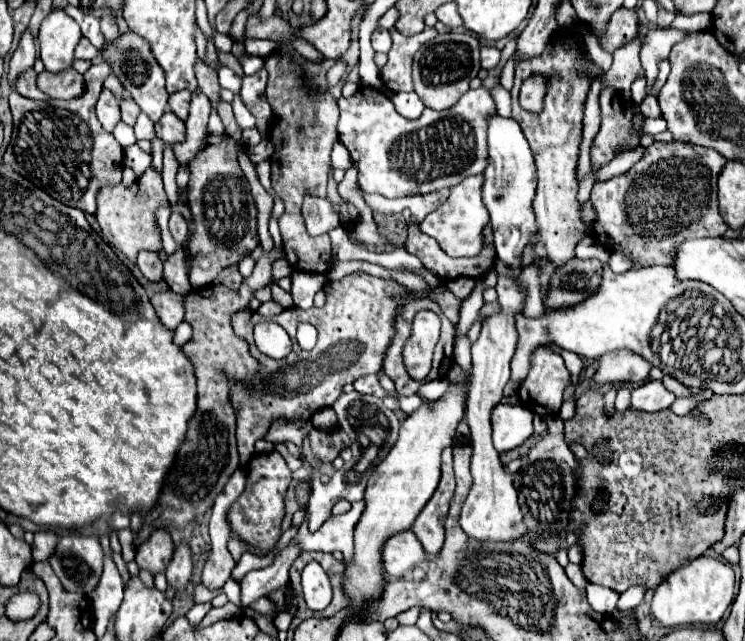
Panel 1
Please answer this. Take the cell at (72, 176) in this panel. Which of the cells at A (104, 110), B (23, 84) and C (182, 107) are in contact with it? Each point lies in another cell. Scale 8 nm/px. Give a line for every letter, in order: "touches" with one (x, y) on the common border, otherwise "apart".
A: touches (96, 114)
B: touches (29, 97)
C: apart

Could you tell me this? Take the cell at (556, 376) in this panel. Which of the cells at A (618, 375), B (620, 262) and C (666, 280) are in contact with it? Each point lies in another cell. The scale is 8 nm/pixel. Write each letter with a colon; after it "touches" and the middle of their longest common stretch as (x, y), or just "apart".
A: apart
B: apart
C: touches (529, 362)

